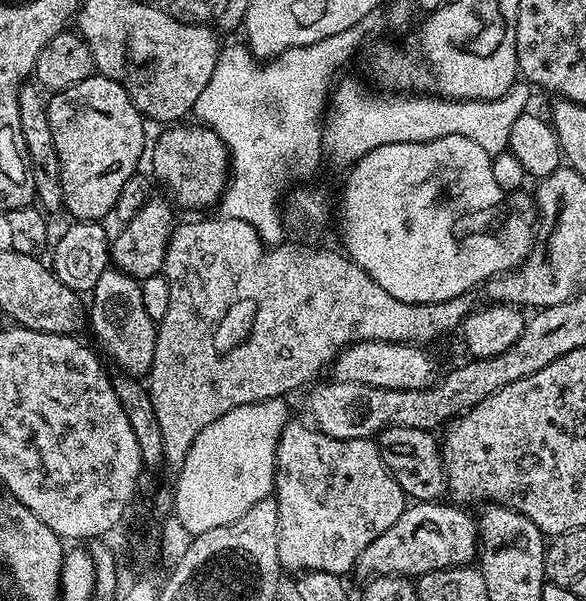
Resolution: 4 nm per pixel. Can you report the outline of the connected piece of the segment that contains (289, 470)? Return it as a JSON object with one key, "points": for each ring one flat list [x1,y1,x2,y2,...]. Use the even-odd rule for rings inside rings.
{"points":[[285,424,276,447,274,499,278,506,280,527,280,567,285,573,292,572,291,574,326,570,330,574,344,576,355,569,358,554,362,554,362,550,366,550,366,546,370,546,370,542,374,542,378,534,390,530,390,526,398,522,406,507,406,497,402,486,398,486,398,482,382,462,379,447,371,439,330,438,324,432,317,432,315,427,304,424]]}

